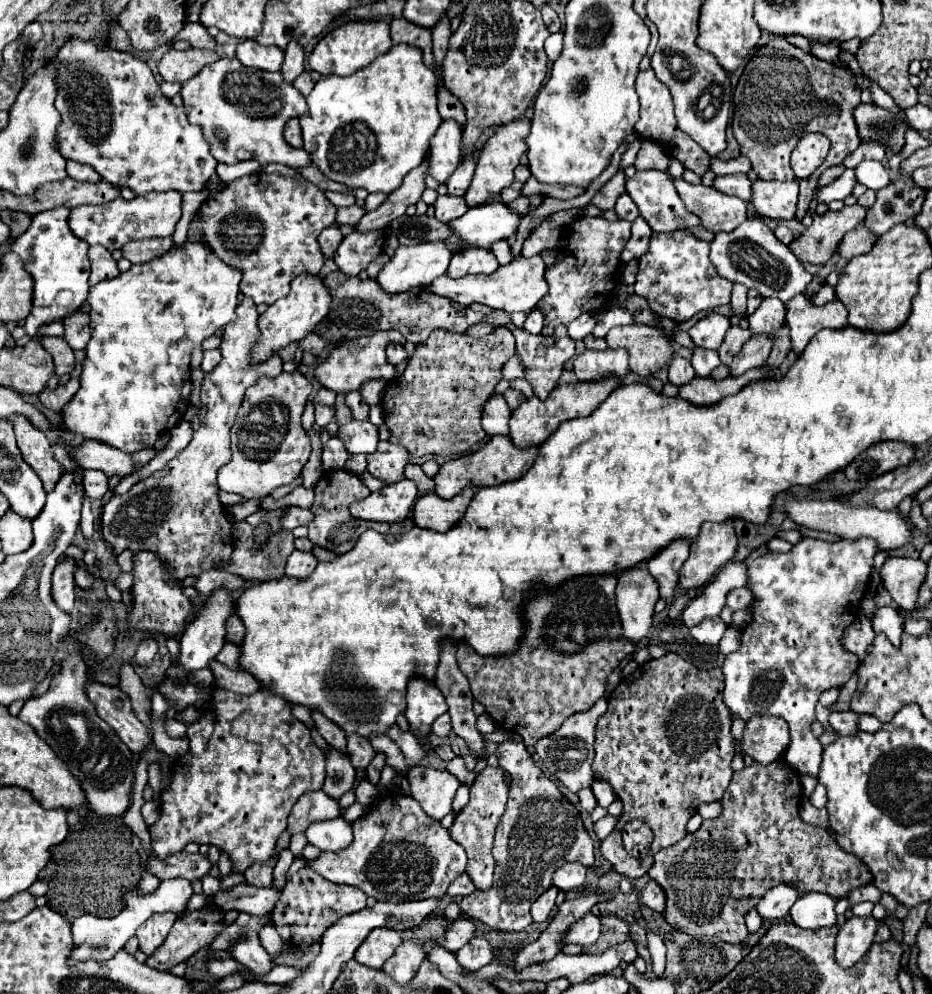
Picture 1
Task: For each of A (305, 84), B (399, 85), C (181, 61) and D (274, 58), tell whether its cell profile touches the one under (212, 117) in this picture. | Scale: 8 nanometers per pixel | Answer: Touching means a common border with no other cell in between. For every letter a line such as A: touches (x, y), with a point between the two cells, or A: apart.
A: touches (298, 90)
B: touches (307, 108)
C: touches (200, 71)
D: touches (255, 67)

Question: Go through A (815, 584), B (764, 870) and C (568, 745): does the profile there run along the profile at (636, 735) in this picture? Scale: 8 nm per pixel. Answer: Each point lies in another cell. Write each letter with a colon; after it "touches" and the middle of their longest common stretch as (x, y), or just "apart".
A: touches (722, 692)
B: touches (662, 849)
C: touches (594, 737)

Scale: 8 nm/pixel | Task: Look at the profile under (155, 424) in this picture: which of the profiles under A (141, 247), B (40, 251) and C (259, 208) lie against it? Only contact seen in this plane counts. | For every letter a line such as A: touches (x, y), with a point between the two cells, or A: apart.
A: touches (154, 257)
B: touches (87, 296)
C: touches (220, 258)

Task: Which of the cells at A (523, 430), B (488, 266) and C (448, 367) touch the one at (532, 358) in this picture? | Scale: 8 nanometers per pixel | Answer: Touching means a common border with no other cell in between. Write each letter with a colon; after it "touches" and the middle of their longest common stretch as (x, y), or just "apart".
A: touches (547, 396)
B: apart
C: touches (514, 341)

